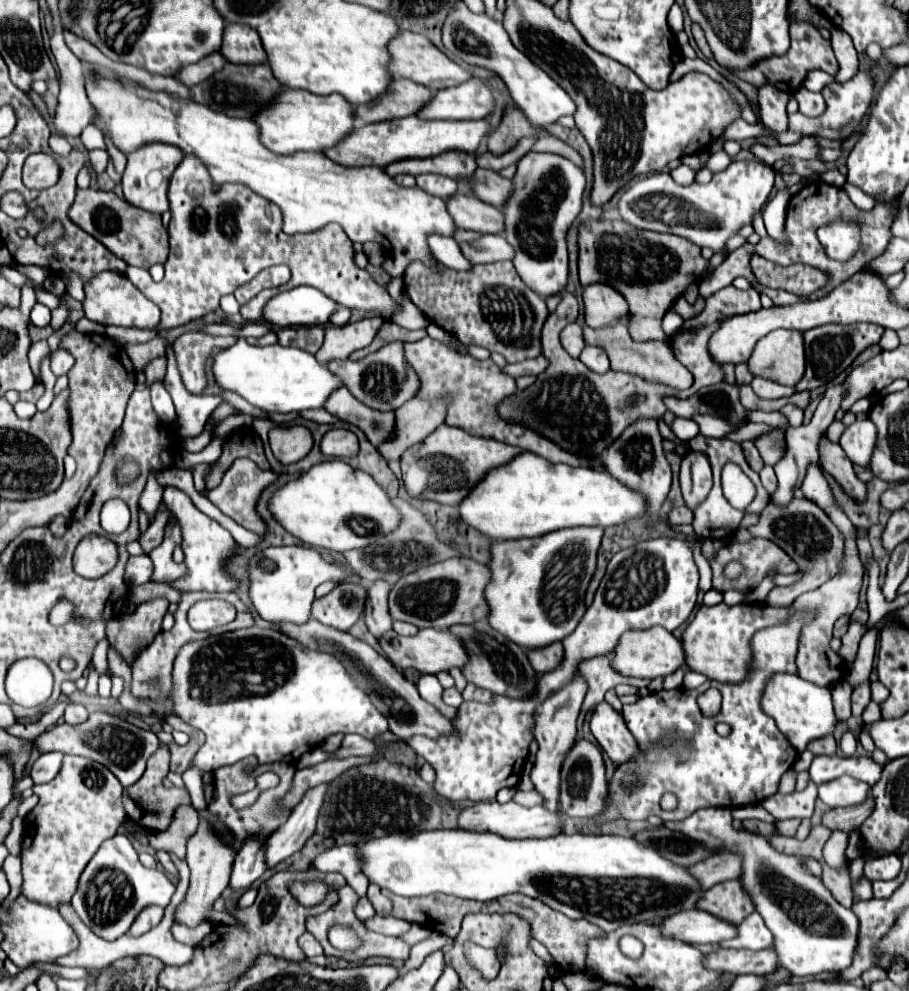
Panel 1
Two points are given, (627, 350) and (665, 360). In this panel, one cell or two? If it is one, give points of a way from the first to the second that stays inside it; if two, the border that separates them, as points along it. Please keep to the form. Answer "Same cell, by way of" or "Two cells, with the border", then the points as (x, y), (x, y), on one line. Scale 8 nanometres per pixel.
Same cell, by way of (647, 350)

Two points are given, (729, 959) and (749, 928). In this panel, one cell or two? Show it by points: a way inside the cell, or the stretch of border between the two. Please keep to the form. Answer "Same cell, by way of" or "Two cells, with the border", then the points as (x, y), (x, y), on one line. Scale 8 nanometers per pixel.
Two cells, with the border (720, 946), (723, 948), (730, 949), (749, 949), (756, 951), (776, 946)

